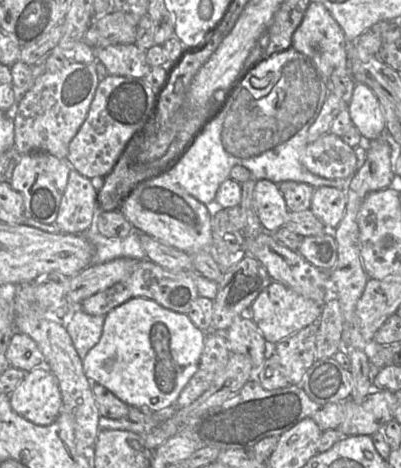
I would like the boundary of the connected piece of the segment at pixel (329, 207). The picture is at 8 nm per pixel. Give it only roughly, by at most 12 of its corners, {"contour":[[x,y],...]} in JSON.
{"contour":[[315,188],[310,211],[329,231],[342,221],[347,193]]}

